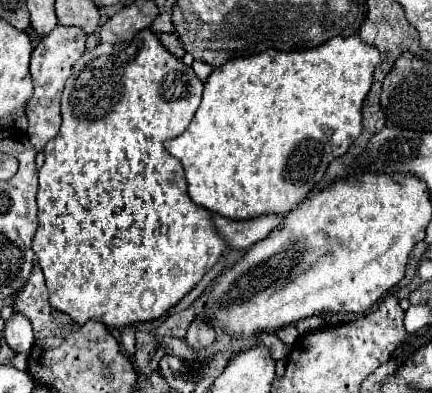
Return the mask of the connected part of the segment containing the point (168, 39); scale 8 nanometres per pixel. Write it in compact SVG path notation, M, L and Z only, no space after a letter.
M159 34L159 40L163 42L163 46L175 56L175 58L183 58L185 56L185 50L183 50L183 46L181 46L181 42L179 42L179 38L175 36L175 34Z

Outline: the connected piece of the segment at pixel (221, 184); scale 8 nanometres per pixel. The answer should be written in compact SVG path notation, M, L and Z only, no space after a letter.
M357 34L355 36L335 36L331 40L327 40L327 44L321 44L317 48L309 48L309 50L299 50L299 52L279 52L279 50L265 50L257 56L249 56L249 58L235 58L229 60L227 64L215 68L211 72L211 76L205 80L205 90L203 90L203 100L201 106L197 108L191 124L187 126L187 130L173 138L167 140L167 152L171 156L175 156L185 170L185 178L187 178L187 186L189 186L189 196L195 204L217 212L225 218L231 220L243 220L243 218L255 218L267 212L281 212L287 214L293 208L297 208L297 204L301 204L319 184L319 180L323 178L327 166L343 156L347 152L347 148L353 144L353 140L361 134L361 106L363 106L363 98L367 96L371 84L373 84L373 68L379 62L379 50L365 44Z

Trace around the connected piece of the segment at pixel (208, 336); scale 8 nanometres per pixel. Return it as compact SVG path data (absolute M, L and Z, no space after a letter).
M195 318L195 322L191 322L189 330L187 330L187 346L191 350L205 350L215 342L215 330L207 324L203 324L199 318Z

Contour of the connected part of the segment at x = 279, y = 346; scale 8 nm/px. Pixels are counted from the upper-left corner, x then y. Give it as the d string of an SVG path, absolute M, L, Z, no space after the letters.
M263 334L263 336L257 336L255 338L259 344L263 342L263 346L267 346L271 352L273 352L273 358L275 360L285 360L289 356L289 346L283 344L275 334Z

